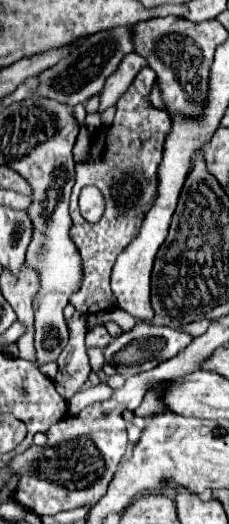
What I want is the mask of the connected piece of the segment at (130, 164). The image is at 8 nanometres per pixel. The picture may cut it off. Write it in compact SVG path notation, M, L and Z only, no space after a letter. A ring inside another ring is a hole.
M149 67L141 69L141 73L131 83L131 87L117 101L117 115L113 125L105 129L101 135L97 135L97 139L91 143L93 149L91 161L77 165L77 181L71 193L71 219L73 219L71 239L77 245L83 261L83 281L69 301L83 315L115 309L115 297L109 287L113 263L117 255L137 235L143 217L153 205L157 195L157 167L161 163L165 135L171 129L171 119L169 113L153 109L147 103L147 95L153 87L153 81L155 81L153 69ZM99 149L103 149L103 153L95 157L95 151ZM85 185L95 185L105 195L107 209L99 223L87 223L79 213L77 199L79 199L79 191Z

